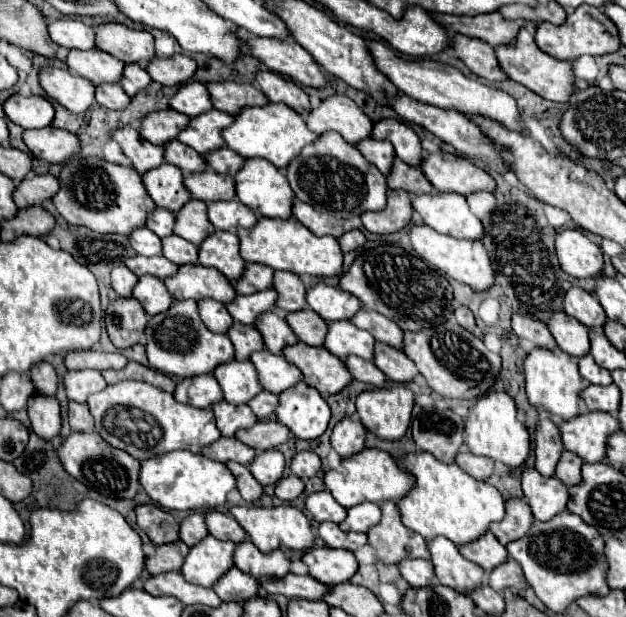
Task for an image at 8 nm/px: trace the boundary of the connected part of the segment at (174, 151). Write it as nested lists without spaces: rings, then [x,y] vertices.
[[[172,140],[170,144],[164,146],[166,148],[166,156],[164,160],[168,164],[178,166],[184,172],[206,172],[208,164],[204,160],[202,154],[198,154],[194,148],[182,144],[180,140]]]

